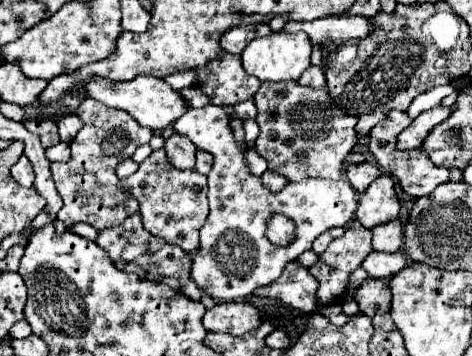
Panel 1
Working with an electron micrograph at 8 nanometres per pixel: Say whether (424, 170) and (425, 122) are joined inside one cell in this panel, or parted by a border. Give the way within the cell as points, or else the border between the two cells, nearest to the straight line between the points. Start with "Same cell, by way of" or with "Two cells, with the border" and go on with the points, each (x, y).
Two cells, with the border (412, 120), (412, 123), (406, 129), (403, 129), (402, 133), (399, 133), (396, 146), (403, 151), (412, 151), (420, 148)

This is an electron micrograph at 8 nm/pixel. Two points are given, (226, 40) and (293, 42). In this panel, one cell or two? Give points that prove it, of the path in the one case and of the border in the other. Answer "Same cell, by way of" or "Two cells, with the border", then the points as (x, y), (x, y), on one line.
Two cells, with the border (240, 55), (245, 50), (245, 47), (247, 47), (247, 45), (249, 45), (249, 43), (253, 41), (253, 39), (263, 38), (272, 33)

